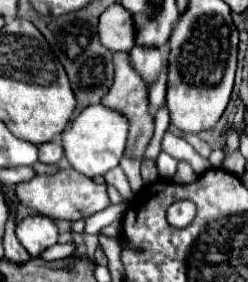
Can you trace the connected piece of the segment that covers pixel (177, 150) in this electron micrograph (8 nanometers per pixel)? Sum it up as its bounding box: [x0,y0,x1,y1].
[162,133,212,175]

